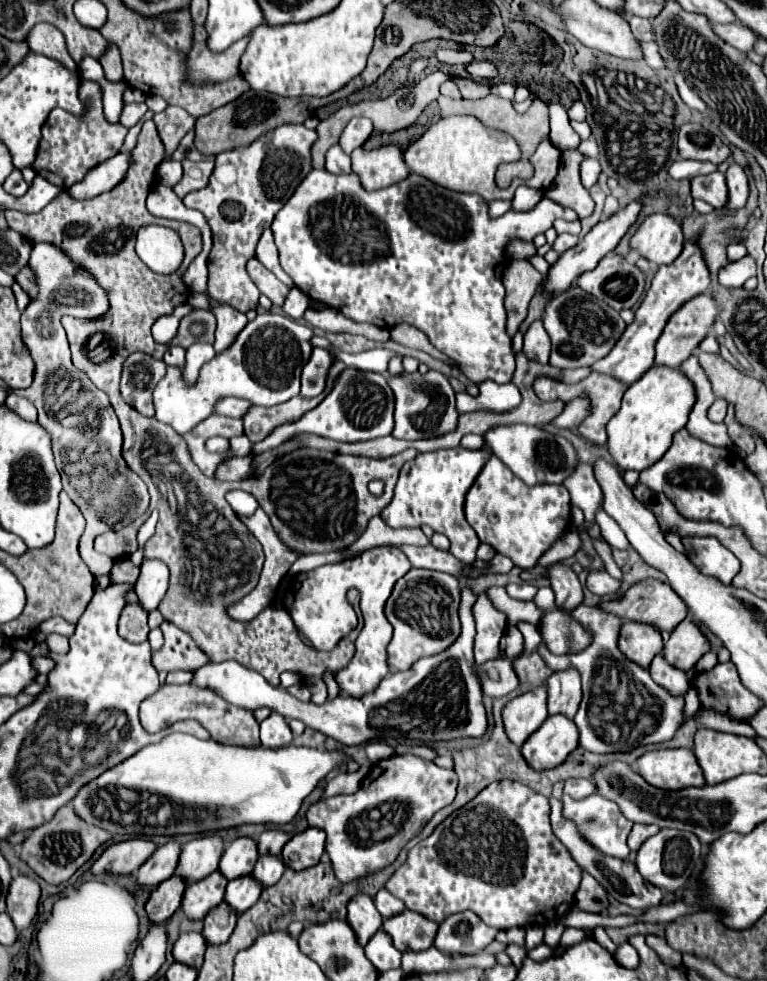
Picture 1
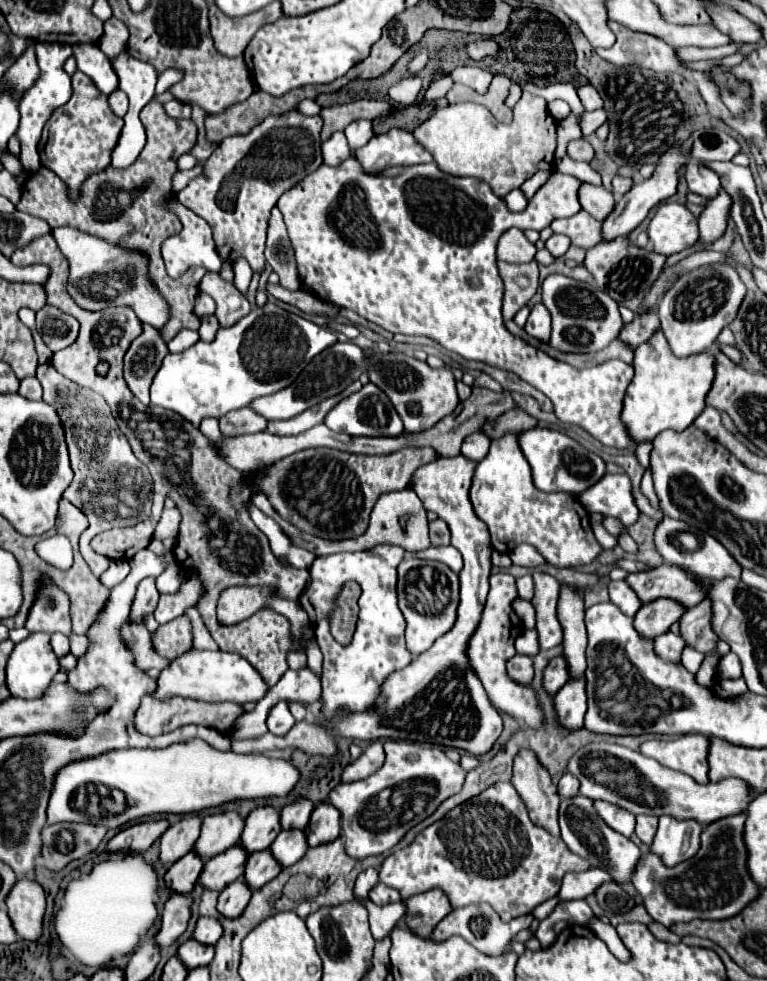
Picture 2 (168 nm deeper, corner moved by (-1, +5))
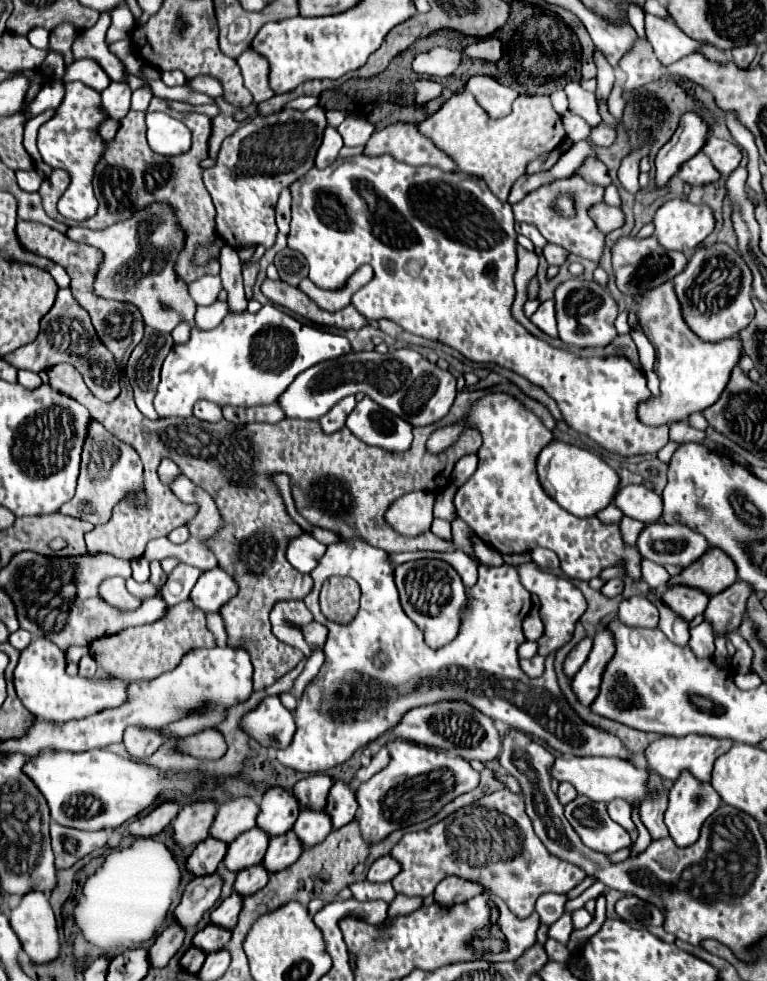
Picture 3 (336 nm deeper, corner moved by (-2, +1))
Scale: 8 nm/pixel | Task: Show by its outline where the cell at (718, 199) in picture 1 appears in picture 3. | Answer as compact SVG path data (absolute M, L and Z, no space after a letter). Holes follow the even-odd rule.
M701 152L695 154L689 162L685 162L677 176L691 186L707 186L721 178L721 174L713 168L709 158L705 158L705 154L701 154Z

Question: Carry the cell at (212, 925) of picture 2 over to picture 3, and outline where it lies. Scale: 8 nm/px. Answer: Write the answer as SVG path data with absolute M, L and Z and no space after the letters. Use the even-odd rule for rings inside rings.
M231 894L227 900L223 900L219 908L211 912L211 924L225 930L233 930L233 926L237 924L239 910L241 910L241 896Z

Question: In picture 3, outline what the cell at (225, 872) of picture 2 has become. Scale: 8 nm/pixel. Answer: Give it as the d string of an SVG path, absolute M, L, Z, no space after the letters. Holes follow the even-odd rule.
M247 830L237 840L233 840L223 858L223 866L231 872L241 872L249 866L255 866L265 856L265 846L269 844L269 836L259 830Z

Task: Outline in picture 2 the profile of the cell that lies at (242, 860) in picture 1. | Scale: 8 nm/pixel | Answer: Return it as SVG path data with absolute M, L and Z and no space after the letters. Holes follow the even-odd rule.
M258 806L246 818L246 828L242 832L240 844L250 854L266 850L276 840L280 830L280 812L272 806Z

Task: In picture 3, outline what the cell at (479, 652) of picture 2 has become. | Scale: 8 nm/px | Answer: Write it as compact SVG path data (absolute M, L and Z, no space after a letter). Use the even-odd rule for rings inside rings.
M353 538L353 540L341 540L339 544L327 546L325 556L319 560L317 568L311 572L313 590L305 596L305 604L313 612L313 618L319 624L327 626L329 630L327 644L325 644L325 664L319 670L317 678L305 688L305 694L301 702L297 704L297 710L295 710L297 732L293 736L293 742L287 748L277 750L277 760L281 764L293 770L301 770L301 772L325 772L329 768L335 768L347 762L355 750L383 736L389 730L389 726L401 720L401 714L405 710L413 706L423 706L427 702L441 702L445 698L461 698L463 702L469 702L471 706L487 714L489 718L501 720L515 730L541 738L545 744L549 744L561 754L629 758L629 750L619 742L617 736L601 732L593 726L587 726L569 708L569 704L565 702L557 686L557 678L553 672L553 654L546 657L545 676L529 678L521 672L517 648L525 642L521 624L523 624L523 618L531 610L531 594L521 584L519 574L513 566L503 564L499 568L491 568L491 566L479 568L477 584L467 590L469 600L462 609L459 634L451 644L439 650L433 650L425 646L421 630L409 620L409 616L403 612L399 604L399 592L393 582L393 566L389 560L391 560L389 554L385 554L383 550L377 550ZM331 576L349 576L360 585L359 610L355 620L349 626L339 626L339 624L329 622L319 610L321 586Z

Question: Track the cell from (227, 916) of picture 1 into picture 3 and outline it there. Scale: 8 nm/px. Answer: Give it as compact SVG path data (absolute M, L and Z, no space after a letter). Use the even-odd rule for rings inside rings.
M261 864L251 866L249 870L241 870L237 874L237 880L233 884L233 892L247 898L247 896L255 894L257 890L261 890L267 884L267 880L269 880L269 874Z

